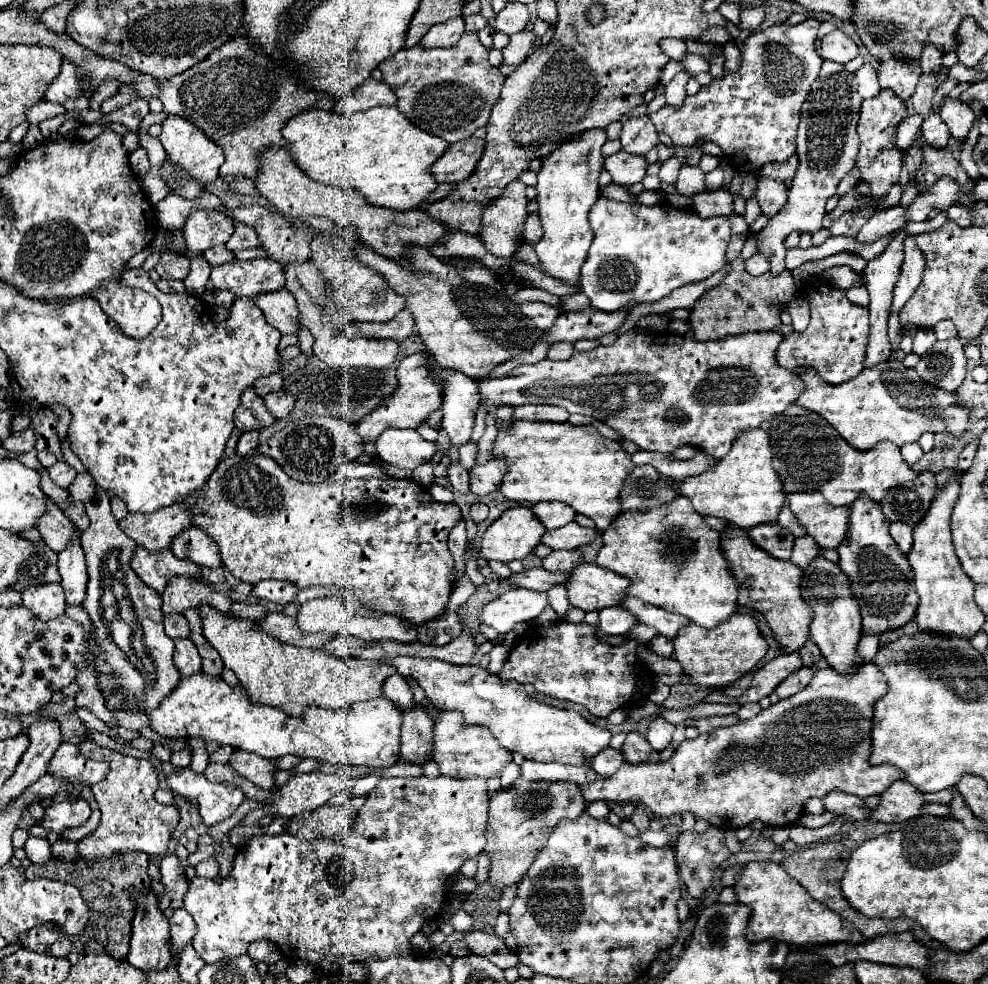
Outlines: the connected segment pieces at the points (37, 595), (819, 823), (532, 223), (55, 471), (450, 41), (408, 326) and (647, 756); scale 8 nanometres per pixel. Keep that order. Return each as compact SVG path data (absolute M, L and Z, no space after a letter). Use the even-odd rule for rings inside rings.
M60 584L50 586L30 586L22 592L22 604L40 620L52 620L64 614L64 594Z
M826 811L824 814L820 815L812 815L805 814L802 817L802 825L808 828L820 828L830 822L832 822L836 818L843 818L834 814L834 812Z
M530 214L526 218L526 224L524 224L524 240L528 244L536 244L542 238L542 234L544 234L544 230L542 230L538 214Z
M56 462L54 466L48 468L48 474L50 474L52 482L58 484L60 488L68 488L76 478L76 470L72 466L68 466L66 462Z
M450 18L444 24L434 24L424 36L422 36L422 46L426 48L452 48L460 36L464 34L464 18Z
M402 310L392 322L386 322L386 334L380 338L394 338L396 342L402 342L404 338L408 338L412 334L412 326L414 326L414 318L408 310Z
M632 732L632 734L626 736L626 742L622 744L620 752L622 752L624 760L630 762L630 764L642 764L646 760L648 762L658 762L660 760L660 754L652 752L646 738L640 736L638 732Z

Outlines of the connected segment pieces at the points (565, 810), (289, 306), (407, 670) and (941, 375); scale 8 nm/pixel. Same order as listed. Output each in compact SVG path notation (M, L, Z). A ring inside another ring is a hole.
M520 778L512 788L500 790L490 798L488 826L486 826L486 852L490 856L488 882L506 888L522 880L526 870L536 858L536 852L546 848L548 836L560 820L574 820L584 812L584 798L572 782L526 782Z
M276 290L270 294L258 294L254 298L256 306L264 312L266 322L280 330L282 334L298 334L300 322L298 322L298 308L294 302L294 296L288 290Z
M396 656L384 662L394 666L402 678L416 680L436 710L458 710L466 726L478 724L490 728L504 750L520 752L526 760L578 766L590 762L600 750L608 748L612 736L608 730L590 724L578 712L540 704L526 694L522 684L500 680L482 666L450 666L442 660L412 656Z
M960 338L936 342L932 352L924 354L914 370L918 370L918 374L922 374L922 378L926 378L932 386L954 392L966 378L964 344Z

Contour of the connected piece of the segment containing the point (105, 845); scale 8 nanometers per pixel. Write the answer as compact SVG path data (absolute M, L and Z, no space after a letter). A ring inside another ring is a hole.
M88 738L78 744L78 750L84 758L108 762L110 770L104 780L92 784L94 798L102 812L100 826L78 844L76 854L86 862L100 862L124 852L146 852L150 856L166 854L171 836L180 820L180 813L177 807L154 800L154 792L158 788L158 774L152 762L110 748L102 748Z

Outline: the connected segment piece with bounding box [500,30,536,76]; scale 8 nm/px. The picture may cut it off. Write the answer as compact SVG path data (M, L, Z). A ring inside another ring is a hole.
M522 30L522 32L510 36L510 44L502 52L504 54L504 64L500 66L500 72L504 76L512 74L516 70L516 66L520 66L528 58L534 40L536 40L534 30Z

